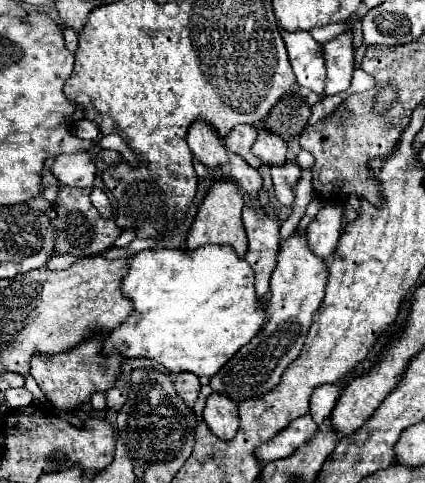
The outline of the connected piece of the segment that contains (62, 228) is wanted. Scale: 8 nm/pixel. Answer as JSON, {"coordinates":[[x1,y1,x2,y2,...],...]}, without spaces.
{"coordinates":[[69,189,69,197,57,197,55,201,55,217,51,225,55,225,55,253,71,253,75,257,91,257,101,253,103,249,115,245,115,239,121,235,119,225,115,220,105,221,97,209,89,201,91,189]]}

